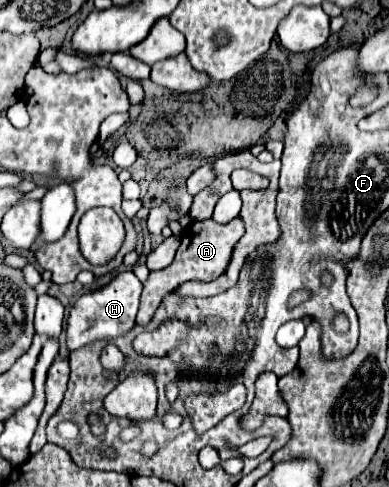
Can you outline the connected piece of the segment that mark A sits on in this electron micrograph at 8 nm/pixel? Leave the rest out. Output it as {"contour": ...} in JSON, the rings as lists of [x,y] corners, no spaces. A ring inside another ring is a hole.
{"contour":[[[241,217],[231,219],[229,223],[217,223],[213,219],[205,219],[205,221],[193,221],[189,229],[185,229],[187,233],[181,235],[181,245],[177,249],[177,255],[173,259],[173,263],[161,271],[153,271],[147,279],[147,285],[143,285],[143,295],[141,295],[141,307],[137,313],[137,323],[147,323],[155,309],[159,307],[161,299],[165,293],[177,289],[181,283],[191,281],[191,279],[199,279],[199,281],[213,281],[217,277],[221,277],[231,261],[233,249],[237,245],[237,241],[243,237],[245,227]]]}

